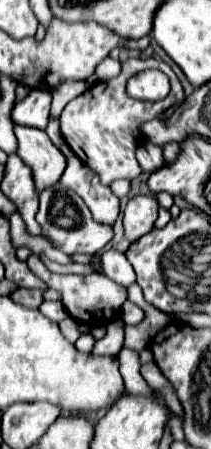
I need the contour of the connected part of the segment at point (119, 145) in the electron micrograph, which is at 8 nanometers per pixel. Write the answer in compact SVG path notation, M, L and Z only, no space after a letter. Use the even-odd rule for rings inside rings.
M128 58L126 62L122 62L120 76L90 86L84 94L80 94L78 98L74 98L72 102L66 104L66 108L62 110L62 118L60 118L60 132L62 132L62 138L66 140L66 144L72 148L72 152L78 154L80 160L88 168L92 168L106 186L110 186L114 180L120 180L120 178L134 180L142 172L142 168L136 160L136 154L134 154L136 146L140 144L140 126L148 120L162 116L176 102L178 102L178 106L184 102L184 90L182 90L178 76L172 72L172 68L164 60ZM144 68L166 70L172 90L164 100L142 102L142 100L134 100L126 94L126 88L124 88L126 80Z

